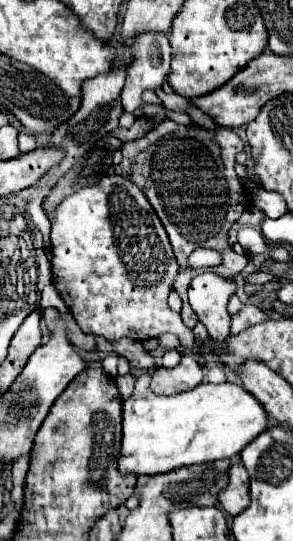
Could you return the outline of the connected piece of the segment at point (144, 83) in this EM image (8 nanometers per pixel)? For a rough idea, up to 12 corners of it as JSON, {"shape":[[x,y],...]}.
{"shape":[[139,35],[121,91],[125,113],[165,113],[192,126],[185,113],[143,105],[157,91],[171,69],[167,35]]}

